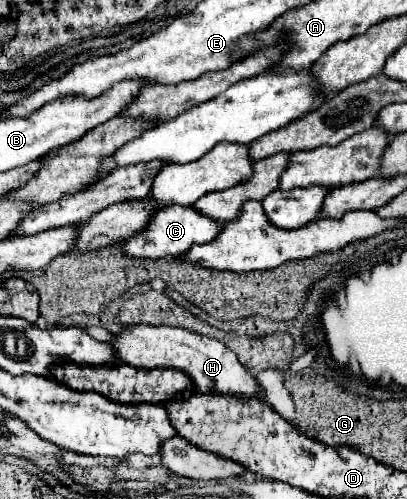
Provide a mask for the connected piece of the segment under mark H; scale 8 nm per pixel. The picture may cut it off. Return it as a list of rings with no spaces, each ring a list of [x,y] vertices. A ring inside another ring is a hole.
[[[135,324],[127,326],[121,334],[115,334],[115,352],[123,364],[135,368],[177,368],[183,370],[195,384],[199,392],[217,392],[227,396],[237,396],[241,400],[249,398],[263,398],[259,382],[253,378],[243,364],[239,364],[237,356],[229,352],[227,346],[221,342],[187,332],[183,328],[171,326],[145,326]]]

